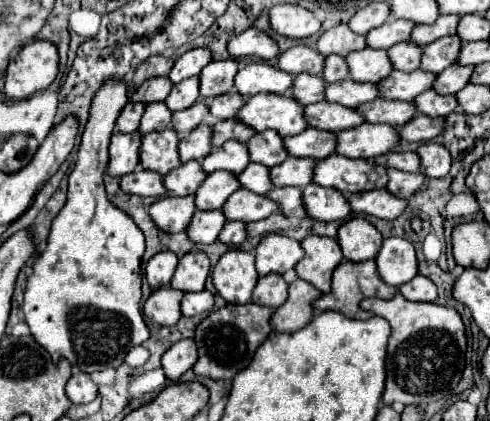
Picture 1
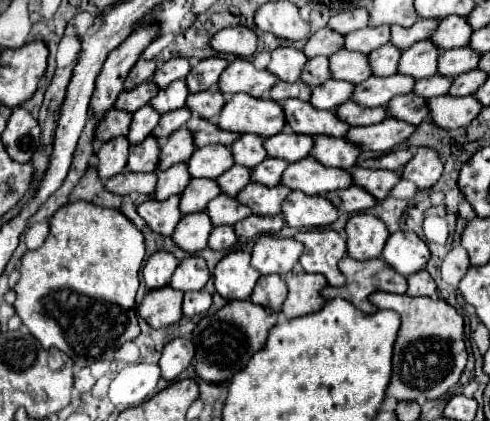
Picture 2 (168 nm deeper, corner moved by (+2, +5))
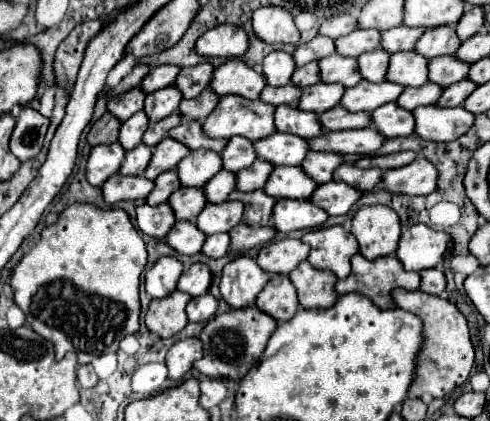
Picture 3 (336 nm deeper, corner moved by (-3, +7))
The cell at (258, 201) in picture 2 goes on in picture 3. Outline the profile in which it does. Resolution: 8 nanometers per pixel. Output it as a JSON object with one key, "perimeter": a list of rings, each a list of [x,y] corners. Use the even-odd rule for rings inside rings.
{"perimeter":[[[263,189],[251,191],[251,193],[243,193],[243,191],[233,191],[229,195],[229,199],[237,199],[245,205],[245,213],[243,213],[243,221],[251,227],[263,227],[263,225],[271,225],[271,209],[275,207],[275,197],[267,195]]]}

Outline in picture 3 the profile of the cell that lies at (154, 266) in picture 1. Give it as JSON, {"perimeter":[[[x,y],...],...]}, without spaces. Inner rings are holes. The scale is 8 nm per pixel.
{"perimeter":[[[161,257],[153,267],[145,273],[145,291],[153,299],[167,297],[177,289],[177,281],[181,277],[183,265],[175,257]]]}

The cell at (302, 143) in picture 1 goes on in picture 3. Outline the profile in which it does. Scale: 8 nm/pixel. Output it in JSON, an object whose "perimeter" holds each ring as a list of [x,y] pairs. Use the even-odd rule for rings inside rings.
{"perimeter":[[[279,131],[253,145],[257,155],[273,165],[301,165],[303,157],[309,153],[309,143],[305,139]]]}

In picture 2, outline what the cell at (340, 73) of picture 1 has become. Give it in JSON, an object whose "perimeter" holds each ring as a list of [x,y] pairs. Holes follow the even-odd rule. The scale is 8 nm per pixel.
{"perimeter":[[[322,57],[308,59],[306,65],[304,65],[304,69],[302,69],[300,81],[304,81],[308,87],[316,87],[318,83],[324,83],[326,79],[330,79],[328,59],[322,59]]]}

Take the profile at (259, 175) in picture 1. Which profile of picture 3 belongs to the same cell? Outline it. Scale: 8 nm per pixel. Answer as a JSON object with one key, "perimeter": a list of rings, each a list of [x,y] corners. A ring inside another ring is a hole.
{"perimeter":[[[221,169],[211,181],[207,181],[203,189],[205,189],[207,201],[223,203],[227,195],[235,189],[235,173],[227,173],[227,169]]]}

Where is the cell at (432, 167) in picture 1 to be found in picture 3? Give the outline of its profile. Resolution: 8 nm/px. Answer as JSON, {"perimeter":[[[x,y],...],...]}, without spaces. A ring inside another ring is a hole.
{"perimeter":[[[417,157],[405,167],[385,171],[383,183],[393,193],[429,195],[437,189],[437,169],[425,157]]]}

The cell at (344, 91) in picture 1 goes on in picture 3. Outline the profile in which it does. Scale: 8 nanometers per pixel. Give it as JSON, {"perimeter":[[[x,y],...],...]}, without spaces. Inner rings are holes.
{"perimeter":[[[317,83],[317,85],[305,87],[301,101],[299,101],[299,109],[313,111],[313,113],[325,113],[327,109],[333,109],[335,105],[339,105],[343,93],[345,93],[343,85]]]}

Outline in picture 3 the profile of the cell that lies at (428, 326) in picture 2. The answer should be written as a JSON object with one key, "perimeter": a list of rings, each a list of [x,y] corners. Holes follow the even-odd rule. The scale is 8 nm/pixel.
{"perimeter":[[[395,289],[391,293],[397,307],[415,313],[423,321],[423,351],[419,351],[415,363],[415,381],[411,381],[411,389],[407,391],[411,397],[421,397],[429,393],[433,397],[445,397],[459,385],[463,385],[473,367],[473,343],[469,337],[467,319],[457,309],[455,303],[427,295],[423,291],[405,291]]]}

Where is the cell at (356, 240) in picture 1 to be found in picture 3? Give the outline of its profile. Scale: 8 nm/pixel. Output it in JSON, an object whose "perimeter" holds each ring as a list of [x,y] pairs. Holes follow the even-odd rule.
{"perimeter":[[[385,205],[361,207],[353,217],[351,233],[359,241],[359,253],[367,259],[393,255],[401,235],[399,215]]]}

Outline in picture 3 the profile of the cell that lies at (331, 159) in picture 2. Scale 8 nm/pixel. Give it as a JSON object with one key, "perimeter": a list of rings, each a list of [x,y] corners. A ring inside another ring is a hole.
{"perimeter":[[[309,151],[303,159],[303,171],[313,177],[317,183],[327,183],[333,177],[333,171],[343,163],[341,153],[331,151]]]}

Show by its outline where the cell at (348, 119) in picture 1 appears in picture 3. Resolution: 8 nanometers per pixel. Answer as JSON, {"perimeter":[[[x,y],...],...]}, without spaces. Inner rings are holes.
{"perimeter":[[[279,105],[275,111],[275,127],[277,131],[299,135],[303,139],[313,139],[323,135],[323,125],[319,125],[319,115],[311,111],[303,111],[289,105]]]}

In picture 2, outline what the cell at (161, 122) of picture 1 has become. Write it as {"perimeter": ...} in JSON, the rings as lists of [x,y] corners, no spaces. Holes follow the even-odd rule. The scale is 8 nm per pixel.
{"perimeter":[[[140,107],[134,115],[132,115],[132,123],[130,123],[130,133],[126,135],[130,145],[138,145],[142,143],[142,139],[146,139],[150,135],[150,131],[156,127],[156,123],[160,121],[160,115],[150,107]]]}

